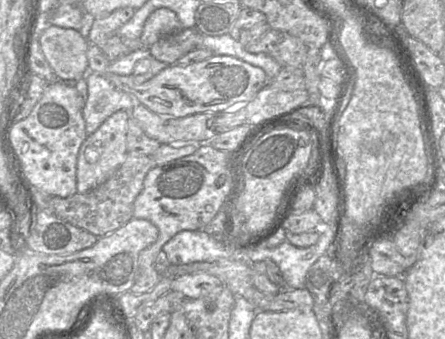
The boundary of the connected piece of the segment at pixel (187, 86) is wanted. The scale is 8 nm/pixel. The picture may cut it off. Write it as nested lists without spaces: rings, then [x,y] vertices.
[[[89,45],[87,59],[89,71],[105,74],[112,85],[130,94],[138,104],[157,114],[176,118],[234,109],[237,104],[252,100],[269,81],[263,69],[228,55],[214,55],[189,65],[169,65],[143,84],[135,84],[130,77],[108,72],[111,61],[95,45]]]

